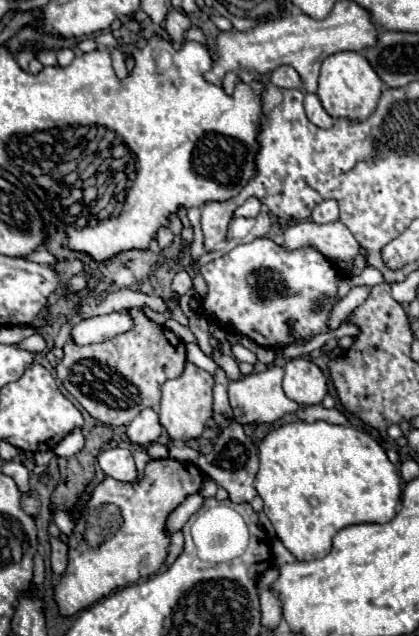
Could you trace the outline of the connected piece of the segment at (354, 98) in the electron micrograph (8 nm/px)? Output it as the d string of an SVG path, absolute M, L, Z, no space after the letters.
M342 51L324 59L318 81L318 97L322 101L322 107L328 111L328 115L346 117L352 121L364 121L374 113L380 99L380 91L382 91L382 81L372 69L372 65L368 65L368 59L362 53Z

